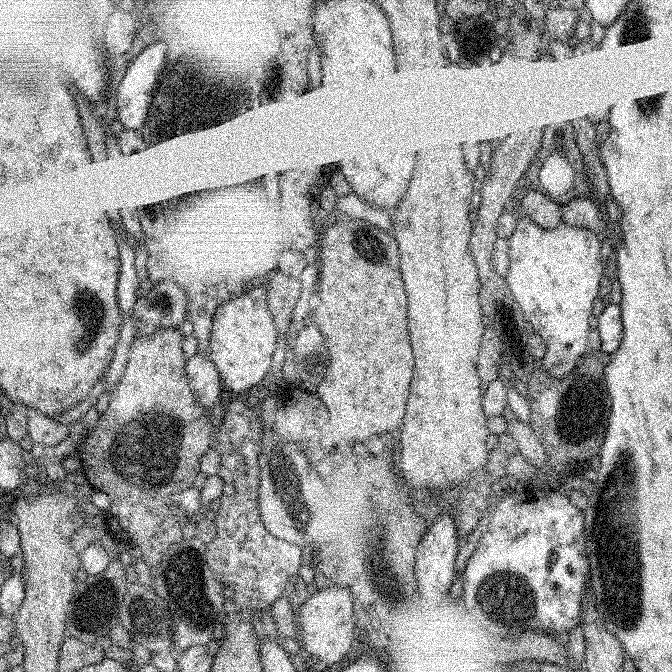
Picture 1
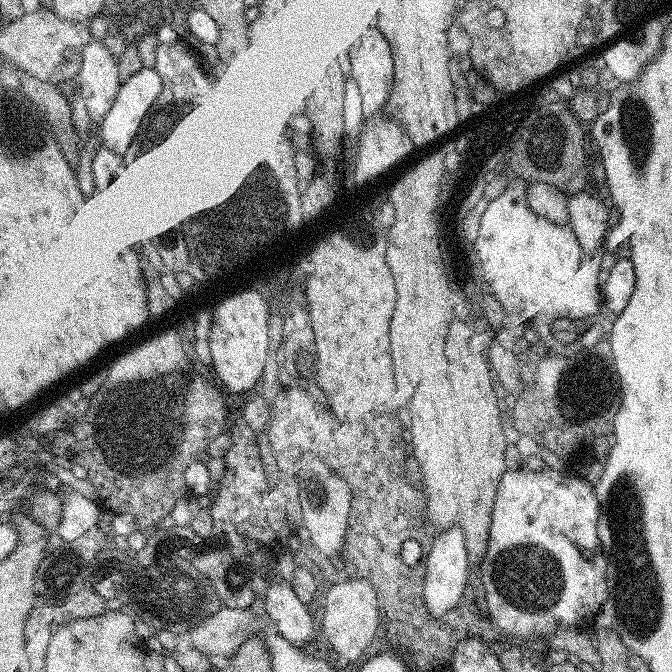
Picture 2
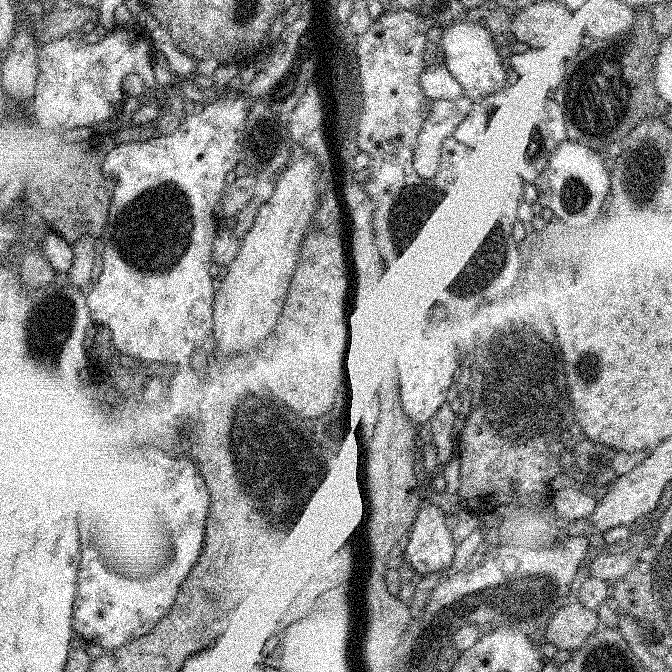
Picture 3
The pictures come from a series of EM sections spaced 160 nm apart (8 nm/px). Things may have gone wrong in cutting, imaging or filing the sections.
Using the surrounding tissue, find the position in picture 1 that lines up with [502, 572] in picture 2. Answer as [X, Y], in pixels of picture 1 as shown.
[477, 592]

